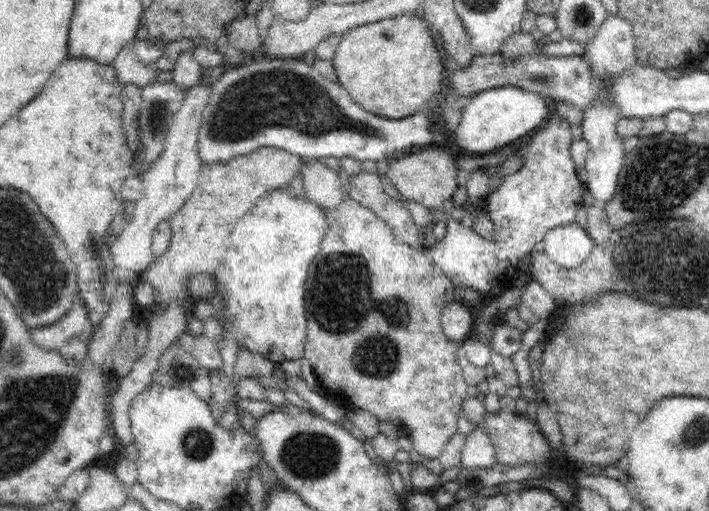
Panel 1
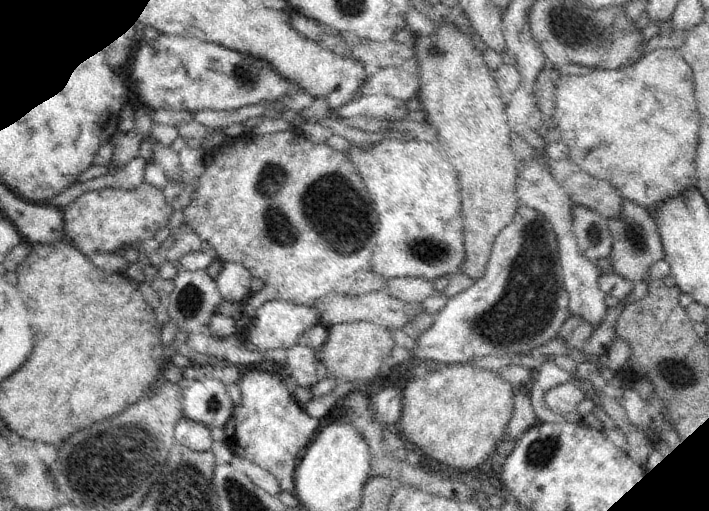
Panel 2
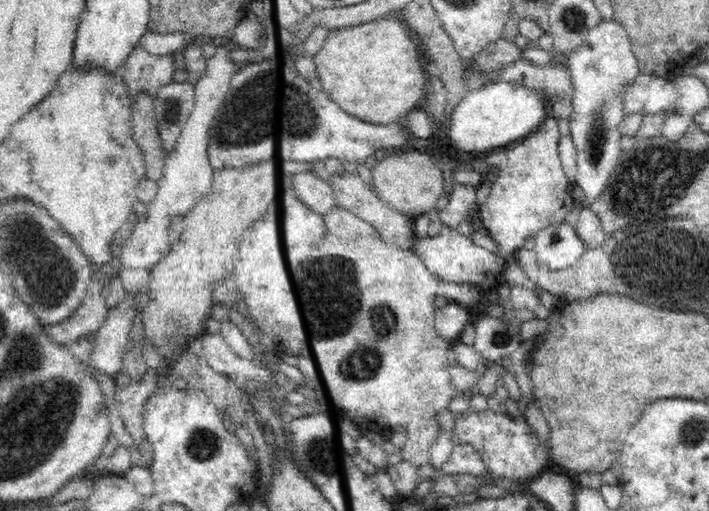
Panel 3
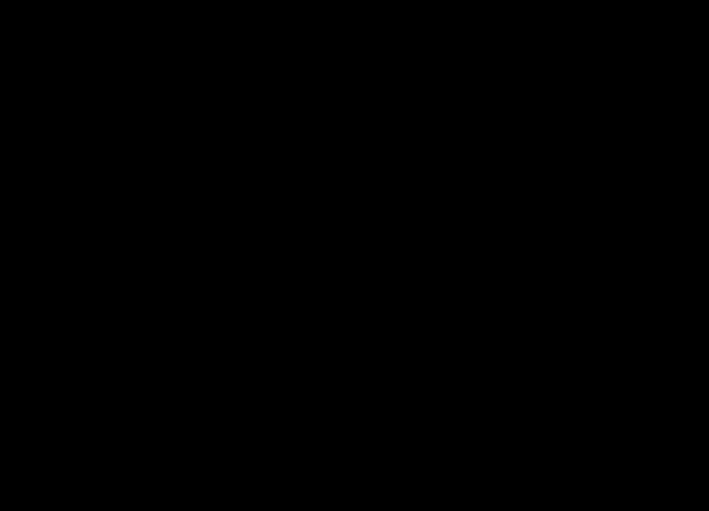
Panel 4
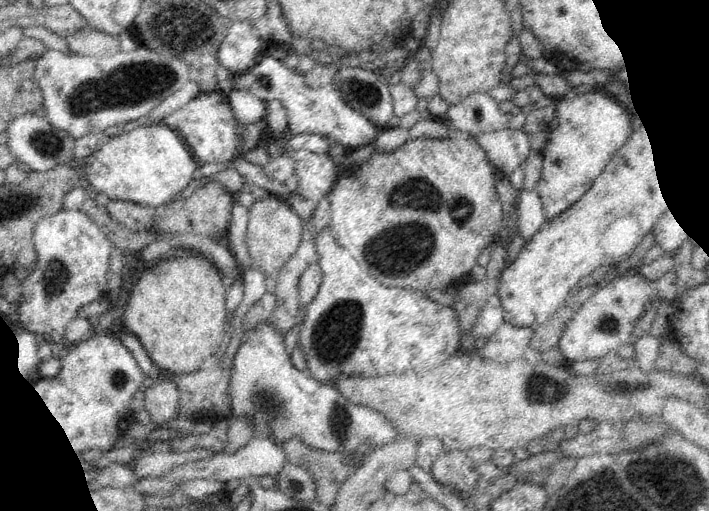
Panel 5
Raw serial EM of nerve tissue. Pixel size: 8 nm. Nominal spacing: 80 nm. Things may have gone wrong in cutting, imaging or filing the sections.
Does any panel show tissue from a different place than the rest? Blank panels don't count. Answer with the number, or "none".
none

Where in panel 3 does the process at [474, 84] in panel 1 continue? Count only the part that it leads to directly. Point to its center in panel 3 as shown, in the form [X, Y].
[553, 78]

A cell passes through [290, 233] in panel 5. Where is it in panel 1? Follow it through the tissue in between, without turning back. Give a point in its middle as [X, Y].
[428, 178]

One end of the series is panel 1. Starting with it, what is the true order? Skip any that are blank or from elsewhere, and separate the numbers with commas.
1, 3, 2, 5

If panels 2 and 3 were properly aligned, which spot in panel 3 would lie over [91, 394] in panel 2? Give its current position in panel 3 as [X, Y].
[638, 331]

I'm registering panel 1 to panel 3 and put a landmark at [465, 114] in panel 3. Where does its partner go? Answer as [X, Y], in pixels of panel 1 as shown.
[478, 112]

